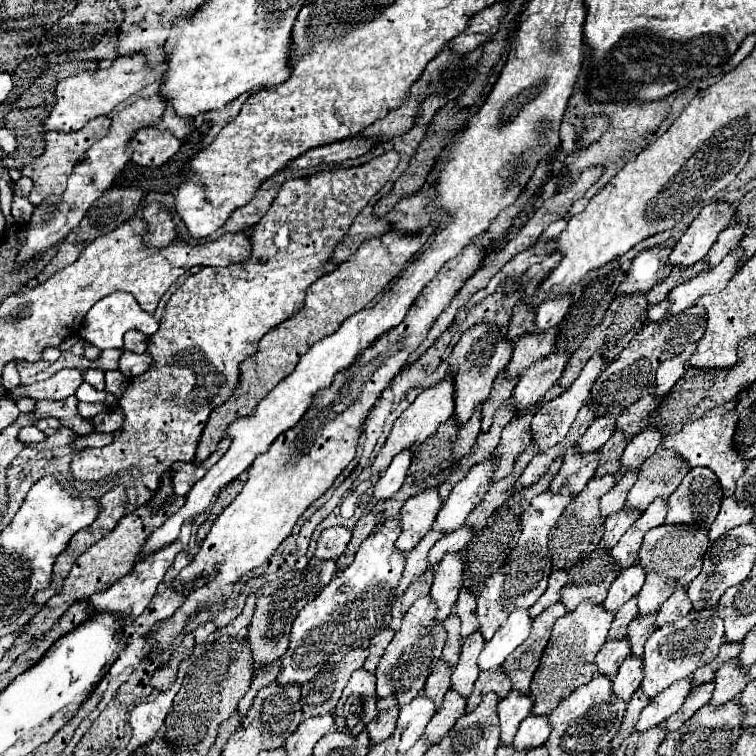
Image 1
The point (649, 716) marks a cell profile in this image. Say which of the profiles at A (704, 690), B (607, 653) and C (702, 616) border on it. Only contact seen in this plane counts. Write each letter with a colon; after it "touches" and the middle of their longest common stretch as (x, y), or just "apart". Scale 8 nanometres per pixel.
A: touches (681, 705)
B: apart
C: touches (670, 685)

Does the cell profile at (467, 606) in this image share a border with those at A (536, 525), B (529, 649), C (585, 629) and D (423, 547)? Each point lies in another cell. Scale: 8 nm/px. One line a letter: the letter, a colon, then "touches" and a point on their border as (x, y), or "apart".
A: touches (476, 611)
B: apart
C: apart
D: apart

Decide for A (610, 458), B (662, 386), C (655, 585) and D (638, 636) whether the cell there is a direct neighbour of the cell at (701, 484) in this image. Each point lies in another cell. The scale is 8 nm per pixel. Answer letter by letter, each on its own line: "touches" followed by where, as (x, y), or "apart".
A: apart
B: apart
C: touches (686, 523)
D: apart

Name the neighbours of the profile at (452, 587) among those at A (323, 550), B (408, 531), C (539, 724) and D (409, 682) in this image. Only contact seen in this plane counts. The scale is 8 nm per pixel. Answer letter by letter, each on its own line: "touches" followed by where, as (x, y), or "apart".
A: apart
B: apart
C: apart
D: touches (437, 608)

